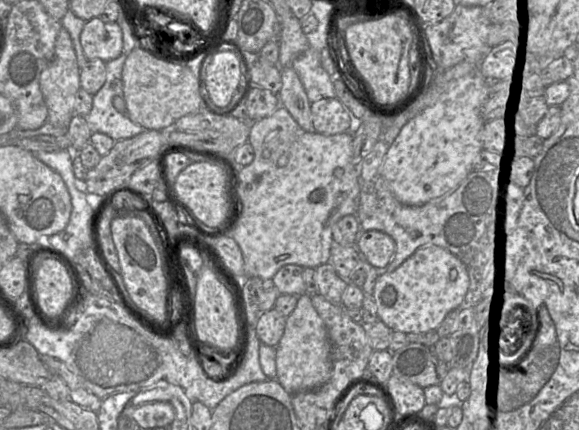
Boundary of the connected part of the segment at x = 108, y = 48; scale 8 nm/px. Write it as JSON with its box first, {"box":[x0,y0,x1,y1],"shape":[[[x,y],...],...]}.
{"box":[80,18,123,61],"shape":[[[93,18],[85,23],[80,34],[80,44],[88,60],[111,61],[123,52],[122,29],[117,22]]]}

